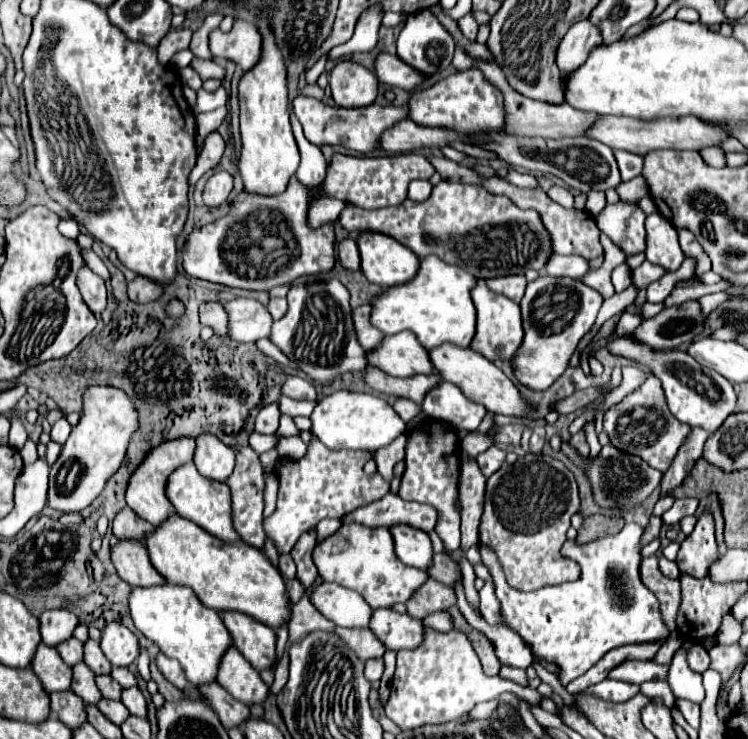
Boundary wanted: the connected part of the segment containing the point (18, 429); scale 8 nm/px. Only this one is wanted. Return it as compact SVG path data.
M12 409L10 413L12 413L12 415L10 415L10 421L12 421L12 429L10 429L10 445L12 445L14 449L22 449L22 445L24 445L24 441L26 441L26 429L24 429L24 423L22 423L18 411Z

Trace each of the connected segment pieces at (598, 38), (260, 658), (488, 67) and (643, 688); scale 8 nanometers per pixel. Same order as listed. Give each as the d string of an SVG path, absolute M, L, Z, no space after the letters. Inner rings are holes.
M588 19L574 23L568 29L568 33L562 37L558 47L556 61L560 67L560 75L568 77L588 59L588 53L600 43L602 43L602 33L598 33L596 25L590 25Z
M226 611L220 613L220 617L232 635L234 647L250 661L250 665L256 671L270 669L276 657L276 633L244 613Z
M456 49L456 55L454 55L454 61L452 61L454 69L466 69L466 67L478 67L482 69L482 73L494 81L494 85L498 85L504 93L504 107L506 107L506 123L508 123L508 129L510 133L518 133L518 135L526 135L526 137L550 137L550 139L560 139L560 137L584 137L588 127L594 125L594 121L600 117L598 113L586 113L586 111L578 111L574 107L570 107L568 103L562 103L562 105L550 105L550 103L544 103L544 101L534 101L534 99L528 99L528 97L522 97L520 93L516 93L502 69L496 65L496 63L480 63L480 61L474 61L470 59L462 49Z
M648 681L640 685L640 692L648 697L662 697L667 708L674 706L674 695L668 683L662 681Z

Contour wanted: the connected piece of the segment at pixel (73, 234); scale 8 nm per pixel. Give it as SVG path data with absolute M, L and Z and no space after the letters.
M60 219L58 223L58 231L64 235L64 237L70 237L70 239L76 239L78 233L80 233L80 227L74 219Z

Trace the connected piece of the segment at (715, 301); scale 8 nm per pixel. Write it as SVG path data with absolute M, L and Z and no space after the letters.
M717 292L702 296L697 301L700 303L704 317L707 317L713 310L717 308L717 306L725 302L730 302L731 300L732 297L725 292Z

